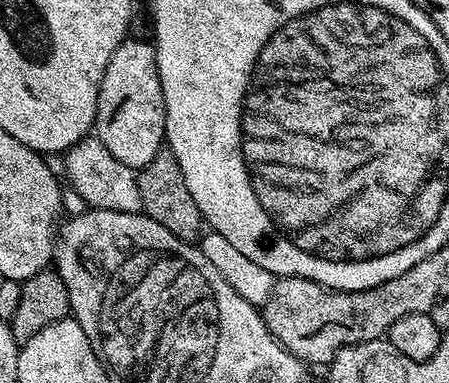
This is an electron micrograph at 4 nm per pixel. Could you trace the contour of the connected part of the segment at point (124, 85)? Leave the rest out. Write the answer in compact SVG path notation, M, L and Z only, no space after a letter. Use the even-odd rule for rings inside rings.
M134 36L127 37L112 52L108 60L108 68L104 72L104 80L98 89L96 100L96 116L94 117L93 133L120 160L120 164L131 166L135 172L142 169L156 156L158 150L163 149L166 137L166 109L164 108L164 92L160 88L160 76L156 68L156 52L149 41L141 42Z

